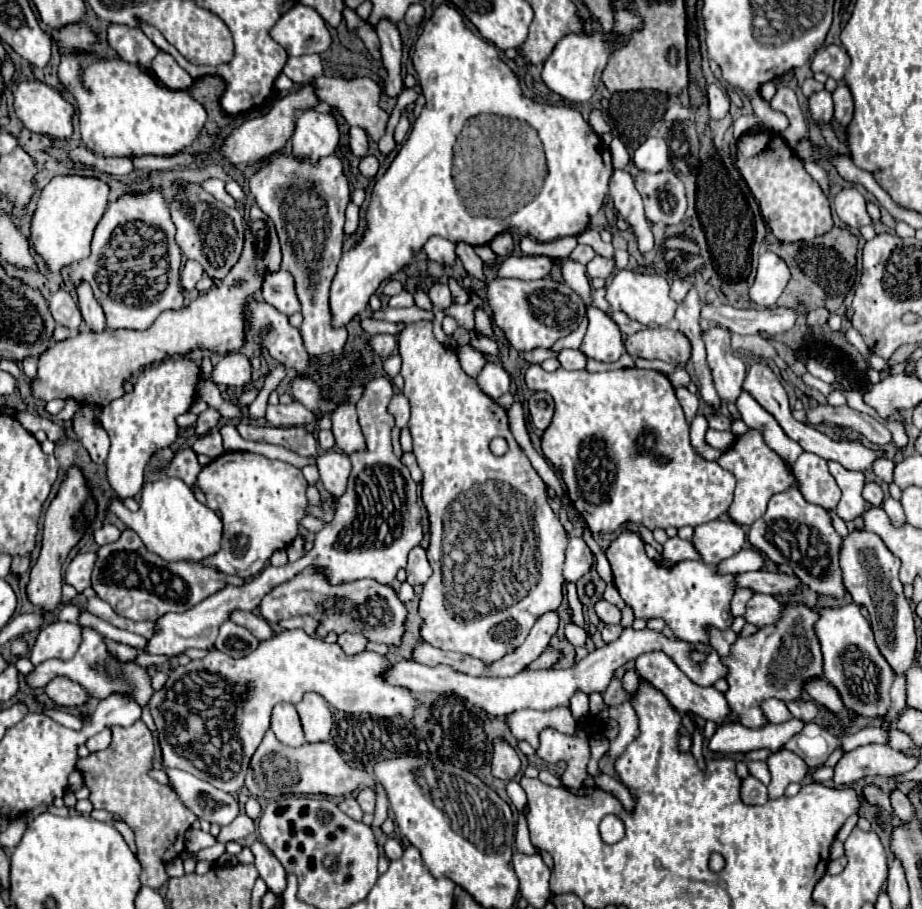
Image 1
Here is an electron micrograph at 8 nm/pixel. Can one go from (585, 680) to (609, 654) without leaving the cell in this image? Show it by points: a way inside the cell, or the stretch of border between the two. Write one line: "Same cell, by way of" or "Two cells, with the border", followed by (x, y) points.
Same cell, by way of (597, 669)

